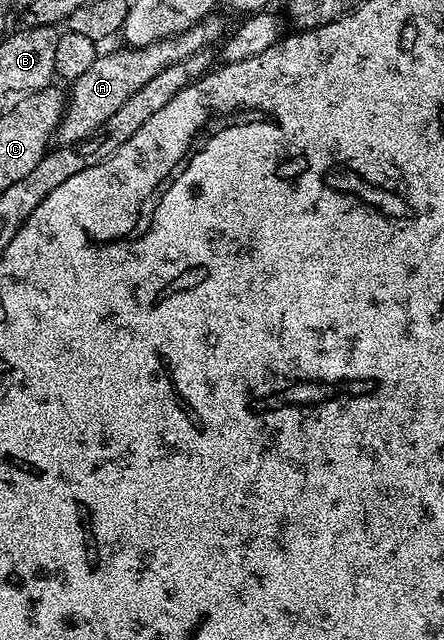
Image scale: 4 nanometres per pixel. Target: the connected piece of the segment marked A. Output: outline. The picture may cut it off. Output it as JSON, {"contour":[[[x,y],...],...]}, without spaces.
{"contour":[[[216,16],[202,18],[197,25],[176,37],[167,37],[149,45],[123,47],[113,53],[101,52],[94,59],[94,64],[71,82],[72,90],[67,90],[64,113],[56,128],[55,140],[61,145],[69,145],[78,139],[86,139],[98,131],[98,127],[102,127],[102,123],[106,123],[106,119],[110,119],[110,115],[114,115],[114,111],[118,111],[118,107],[122,107],[122,103],[126,103],[126,99],[134,95],[142,83],[150,83],[158,71],[166,71],[166,67],[194,55],[199,49],[208,49],[212,44],[215,46],[226,33],[223,19]]]}

